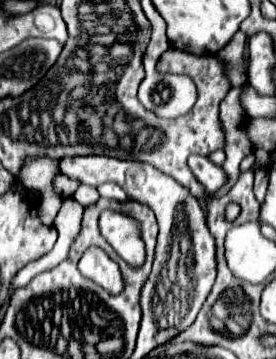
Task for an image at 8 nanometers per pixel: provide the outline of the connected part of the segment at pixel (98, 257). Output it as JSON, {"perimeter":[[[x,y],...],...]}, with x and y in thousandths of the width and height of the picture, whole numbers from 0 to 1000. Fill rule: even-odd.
{"perimeter":[[[326,688],[290,716],[283,749],[301,769],[333,777],[391,816],[446,808],[446,774],[431,741],[362,688]]]}

